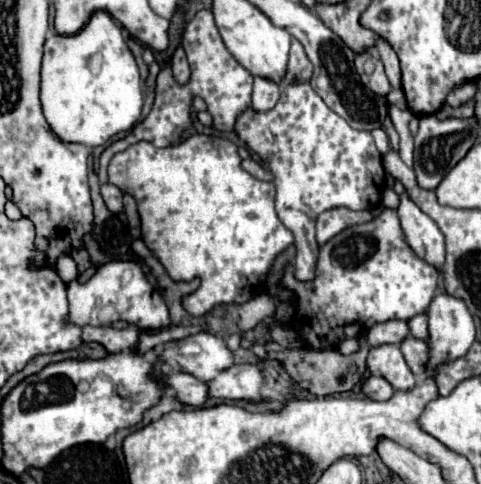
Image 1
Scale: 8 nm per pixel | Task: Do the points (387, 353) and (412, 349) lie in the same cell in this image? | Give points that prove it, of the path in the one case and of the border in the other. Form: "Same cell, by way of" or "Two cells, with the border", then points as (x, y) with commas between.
Two cells, with the border (400, 345), (400, 350), (412, 374), (418, 379)

